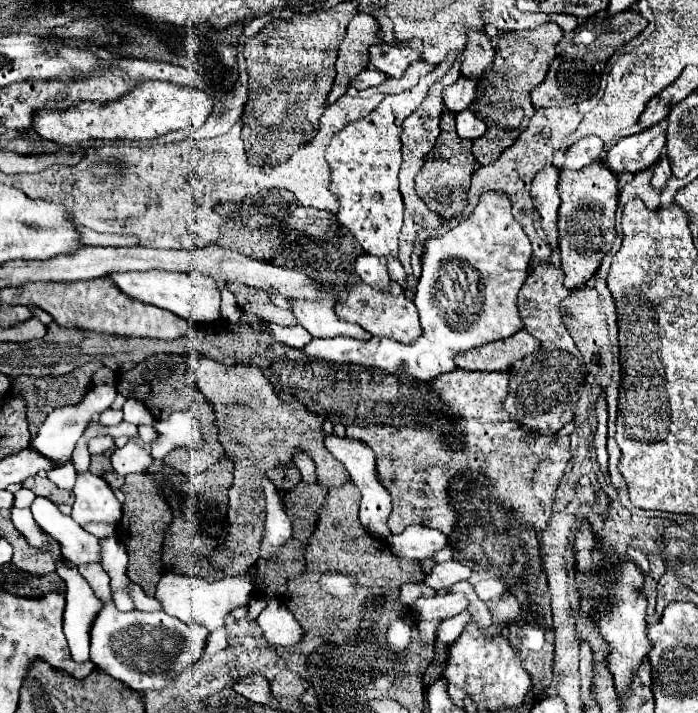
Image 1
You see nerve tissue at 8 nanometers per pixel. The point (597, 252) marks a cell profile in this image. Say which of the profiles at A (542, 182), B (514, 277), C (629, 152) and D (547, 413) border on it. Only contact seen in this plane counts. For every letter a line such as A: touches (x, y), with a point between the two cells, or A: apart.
A: touches (557, 209)
B: apart
C: touches (609, 167)
D: touches (563, 281)

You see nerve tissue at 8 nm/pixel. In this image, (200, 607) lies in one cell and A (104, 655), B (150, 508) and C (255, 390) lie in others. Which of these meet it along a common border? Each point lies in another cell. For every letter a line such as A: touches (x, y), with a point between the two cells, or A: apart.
A: touches (185, 621)
B: touches (156, 584)
C: touches (235, 576)

